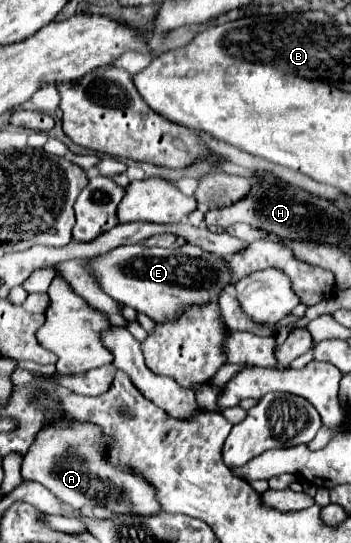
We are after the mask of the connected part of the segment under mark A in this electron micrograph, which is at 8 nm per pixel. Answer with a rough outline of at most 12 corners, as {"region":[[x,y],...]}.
{"region":[[58,421],[36,435],[22,479],[72,509],[158,513],[134,471],[110,467],[104,433]]}

